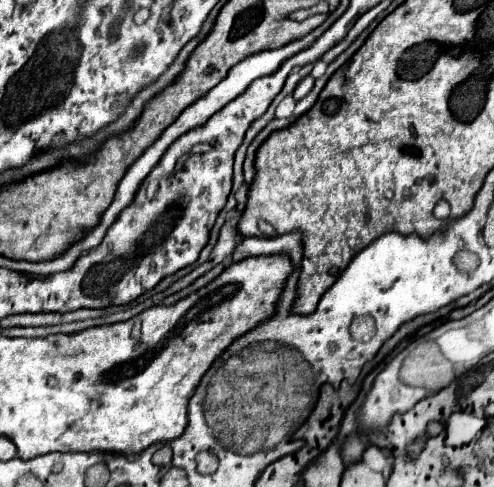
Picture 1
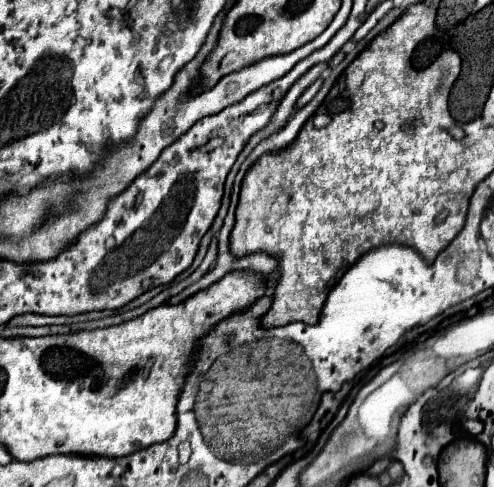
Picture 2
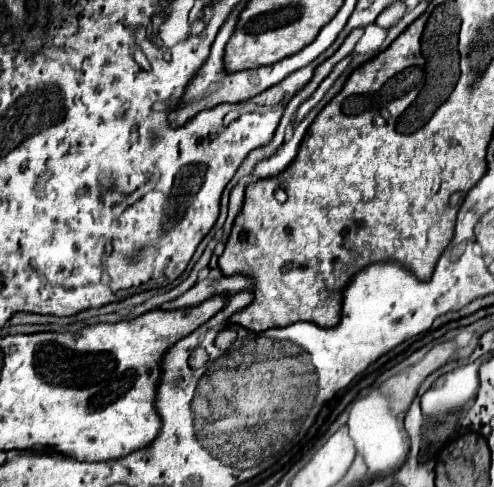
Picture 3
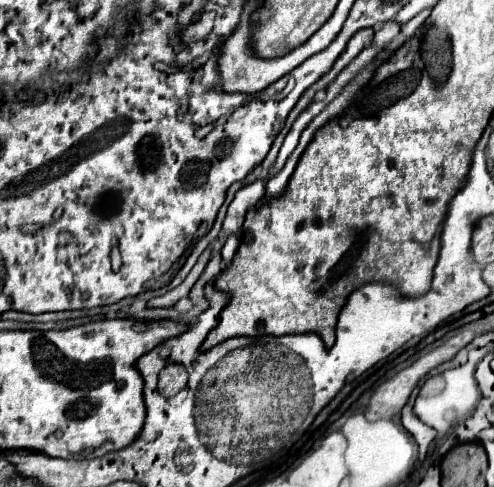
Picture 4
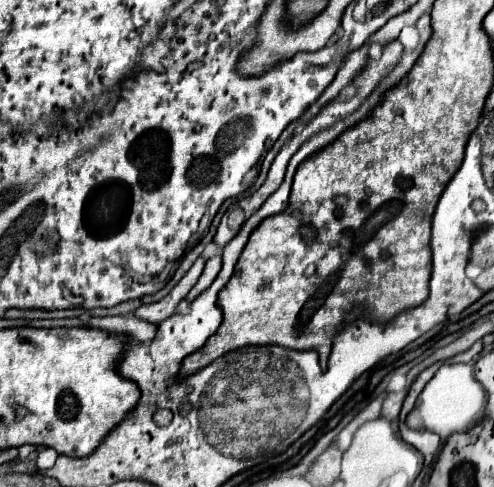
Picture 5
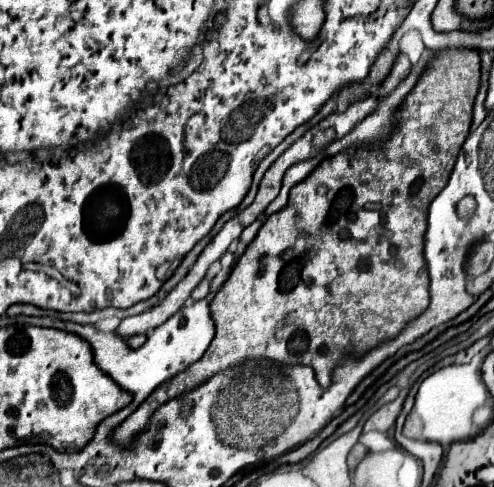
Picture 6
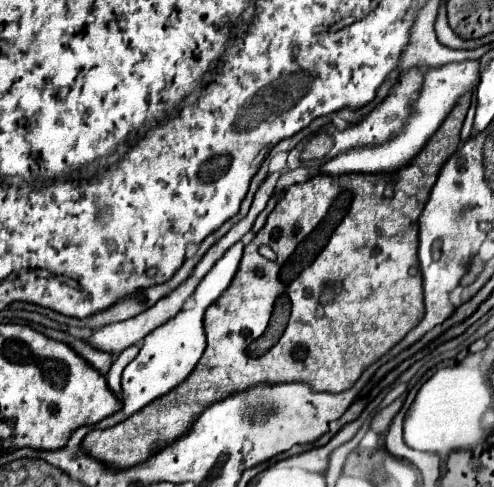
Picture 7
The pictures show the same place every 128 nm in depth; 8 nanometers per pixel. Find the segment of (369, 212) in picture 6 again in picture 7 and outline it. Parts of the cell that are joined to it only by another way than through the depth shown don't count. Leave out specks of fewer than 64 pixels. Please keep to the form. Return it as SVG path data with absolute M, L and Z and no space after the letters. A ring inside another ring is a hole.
M464 96L464 100L460 100L460 104L452 108L452 116L448 116L448 120L440 124L436 136L432 136L432 140L428 140L428 144L418 152L412 164L404 166L402 170L364 176L316 174L302 184L290 186L276 208L268 214L264 228L244 248L242 262L230 286L216 302L206 308L204 328L208 346L192 374L182 384L172 388L172 392L152 400L128 420L106 430L90 432L84 440L86 452L118 470L136 466L148 460L148 456L158 448L180 438L208 404L262 382L306 382L316 392L342 392L350 388L370 364L384 356L394 344L398 344L414 326L418 326L424 316L422 274L410 274L410 270L418 266L416 222L420 212L424 210L424 204L428 202L440 168L458 150L460 130L468 108L470 96ZM262 244L270 246L276 252L274 262L258 254L258 248ZM282 294L286 294L292 302L288 326L276 346L272 346L262 356L252 356L250 344L258 340L268 328L274 302Z

